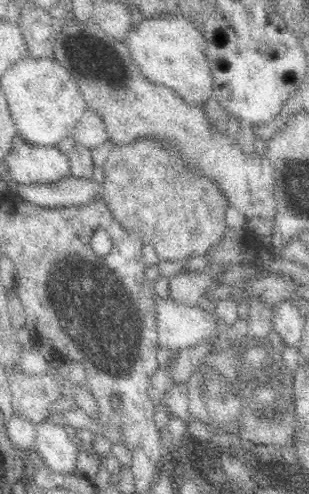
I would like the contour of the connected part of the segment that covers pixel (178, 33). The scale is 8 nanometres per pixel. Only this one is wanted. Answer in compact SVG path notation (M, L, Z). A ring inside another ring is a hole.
M182 16L144 18L132 26L125 40L129 55L146 80L162 84L191 106L206 104L211 95L212 74L205 56L205 42L197 24Z

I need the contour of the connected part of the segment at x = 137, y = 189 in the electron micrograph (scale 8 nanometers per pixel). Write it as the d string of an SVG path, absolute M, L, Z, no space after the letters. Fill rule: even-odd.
M154 135L140 137L128 144L112 144L102 172L101 197L112 216L124 229L138 233L144 242L151 243L161 262L185 262L198 256L206 257L212 248L222 244L228 230L226 212L231 207L228 196L218 182L192 170L186 155L176 145L162 143Z

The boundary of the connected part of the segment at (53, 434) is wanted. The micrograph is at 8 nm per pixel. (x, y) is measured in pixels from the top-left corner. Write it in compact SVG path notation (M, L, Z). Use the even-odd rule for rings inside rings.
M45 418L37 425L35 452L52 473L70 475L76 470L77 445L64 430L61 421Z

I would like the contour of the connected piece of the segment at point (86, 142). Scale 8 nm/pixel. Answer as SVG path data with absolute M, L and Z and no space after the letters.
M86 109L71 134L76 145L81 145L90 151L100 148L111 140L102 117L92 109Z

